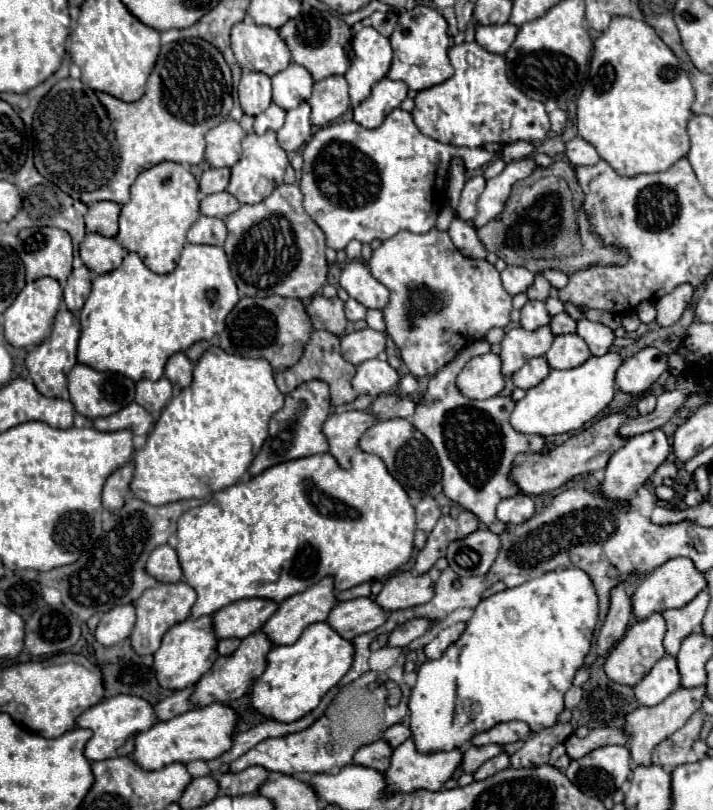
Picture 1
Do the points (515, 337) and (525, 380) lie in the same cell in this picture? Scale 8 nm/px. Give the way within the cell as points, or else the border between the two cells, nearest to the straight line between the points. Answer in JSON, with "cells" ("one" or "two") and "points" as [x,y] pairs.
{"cells":"two","points":[[512,377],[528,360],[540,356],[545,357]]}

